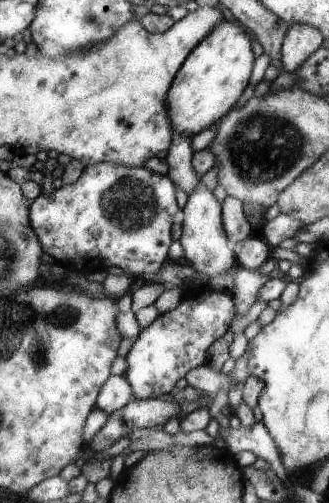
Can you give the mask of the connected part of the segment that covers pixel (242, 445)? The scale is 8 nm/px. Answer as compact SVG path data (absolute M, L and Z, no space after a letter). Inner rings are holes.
M254 422L251 426L241 425L238 429L231 426L219 429L219 435L224 439L230 455L240 451L250 451L256 457L265 459L282 483L288 481L288 474L281 460L281 453L274 438L270 435L264 422Z

